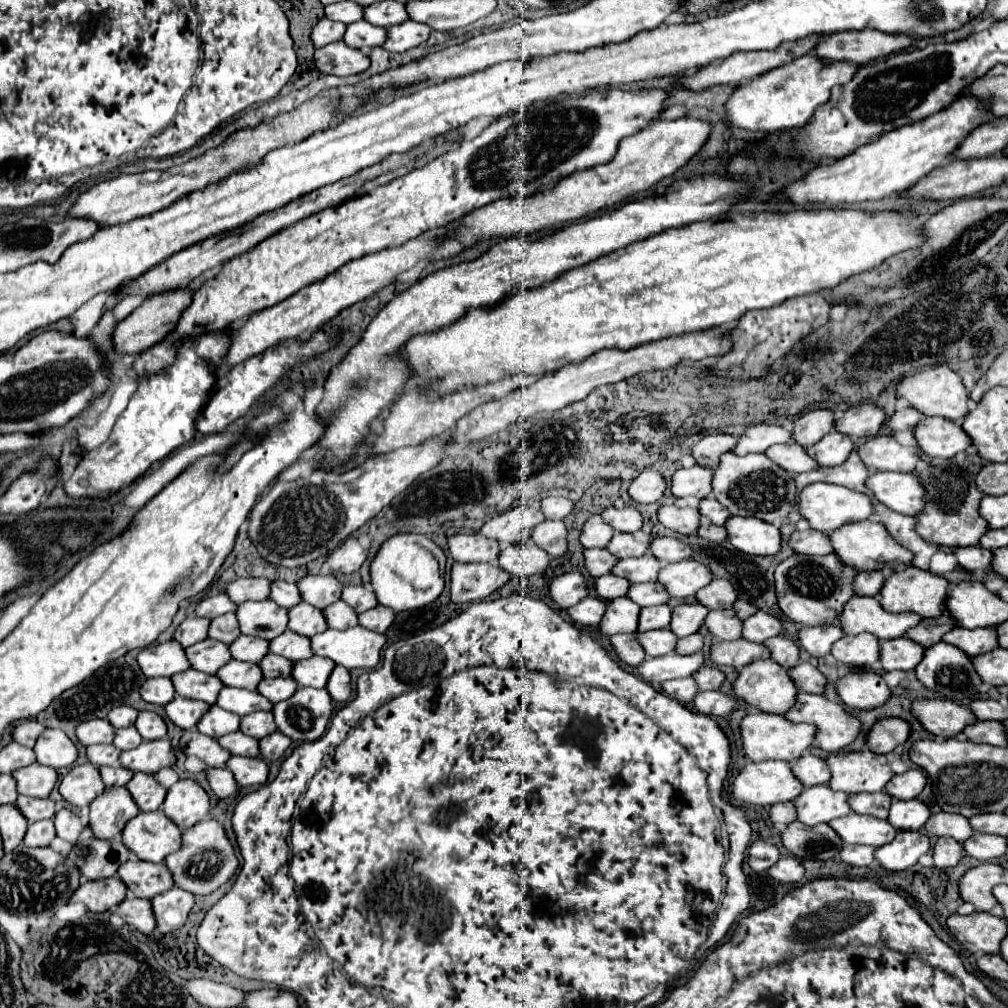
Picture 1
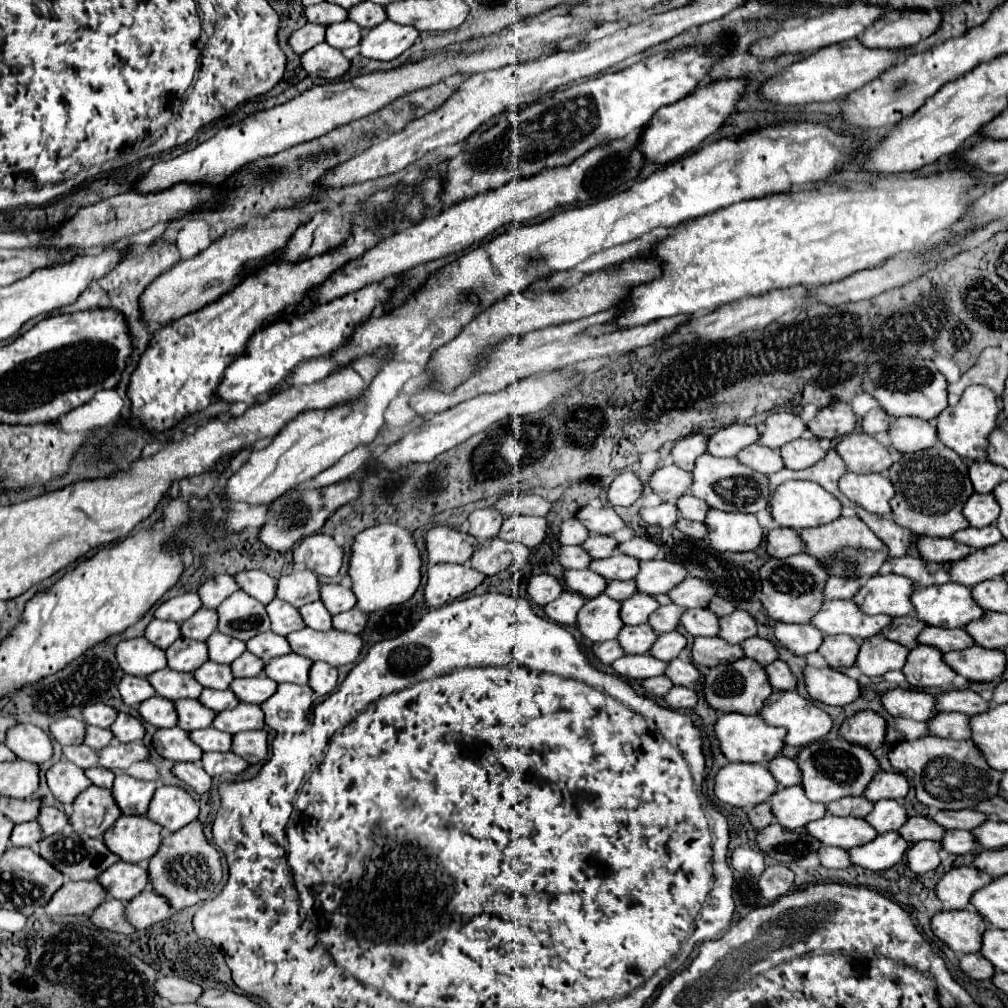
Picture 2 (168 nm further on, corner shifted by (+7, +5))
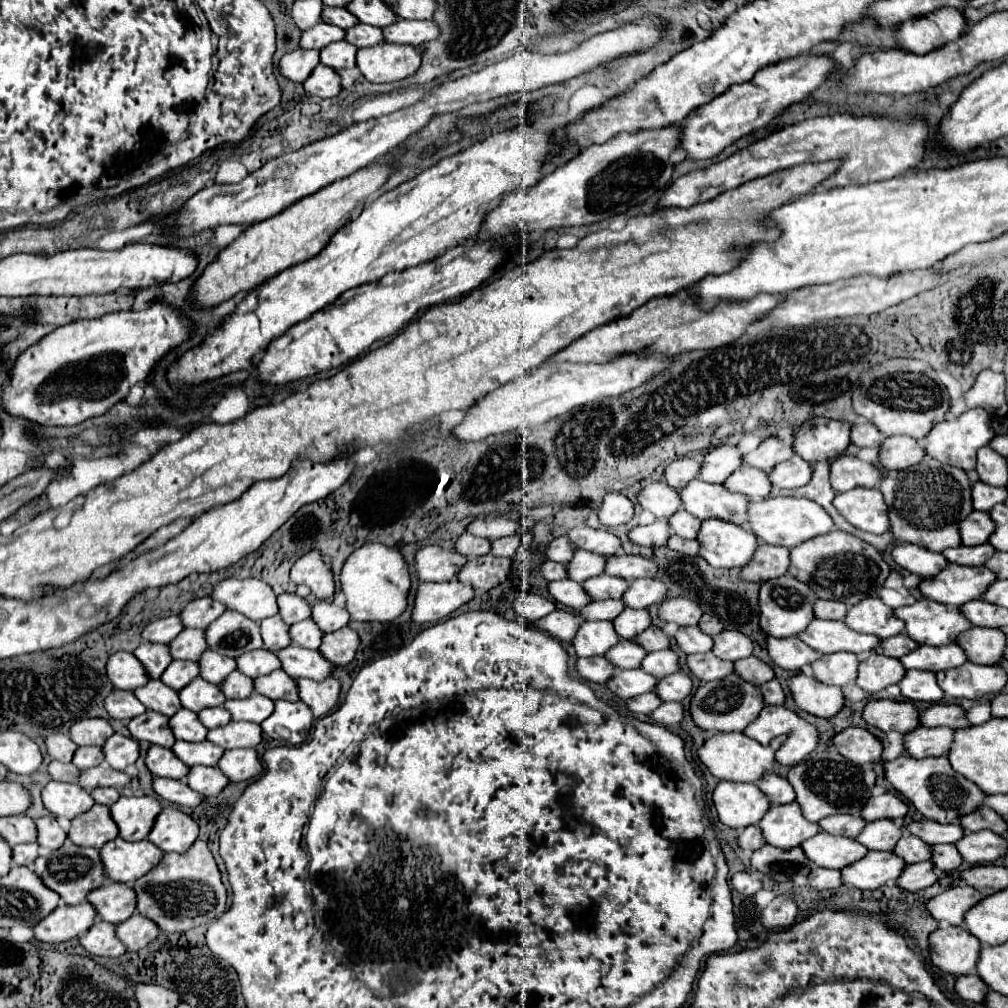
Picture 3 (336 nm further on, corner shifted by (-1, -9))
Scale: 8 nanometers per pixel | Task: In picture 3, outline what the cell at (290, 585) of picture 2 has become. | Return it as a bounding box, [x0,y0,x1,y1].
[278,594,310,626]

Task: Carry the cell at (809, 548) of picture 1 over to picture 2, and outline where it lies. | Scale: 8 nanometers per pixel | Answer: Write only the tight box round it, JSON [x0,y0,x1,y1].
[766,528,806,558]

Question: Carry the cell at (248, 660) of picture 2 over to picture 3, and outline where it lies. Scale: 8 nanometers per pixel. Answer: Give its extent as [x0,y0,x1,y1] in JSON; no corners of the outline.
[220,672,254,698]

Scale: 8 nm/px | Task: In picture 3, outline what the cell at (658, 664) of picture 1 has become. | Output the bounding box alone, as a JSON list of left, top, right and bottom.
[606,668,658,698]

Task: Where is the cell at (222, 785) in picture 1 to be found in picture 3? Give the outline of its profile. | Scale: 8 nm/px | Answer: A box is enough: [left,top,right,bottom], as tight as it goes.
[152,778,202,808]

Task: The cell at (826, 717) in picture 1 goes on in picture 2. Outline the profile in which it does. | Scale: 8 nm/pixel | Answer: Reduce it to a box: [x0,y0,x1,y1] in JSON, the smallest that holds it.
[760,690,834,746]

